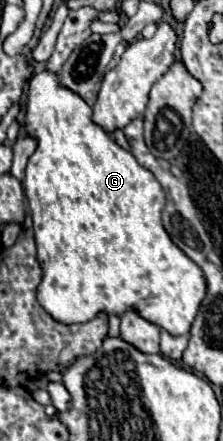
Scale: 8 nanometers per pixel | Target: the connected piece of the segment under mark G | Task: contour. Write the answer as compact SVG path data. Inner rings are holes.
M42 71L36 73L30 79L30 91L28 91L28 107L26 107L26 133L38 139L38 149L34 151L34 155L28 159L26 165L26 179L24 179L24 193L32 211L32 219L34 219L34 237L36 237L36 255L38 255L38 263L42 267L42 281L38 285L38 303L44 307L46 313L50 313L58 323L64 325L72 325L72 323L86 323L90 319L94 319L98 313L106 313L106 315L122 315L128 309L134 309L142 319L158 325L160 329L166 329L170 335L186 335L192 327L192 321L196 317L196 311L206 295L206 279L202 269L190 261L168 237L164 225L162 225L162 209L166 203L166 195L164 189L160 187L160 183L154 179L154 175L140 167L138 161L134 159L134 155L126 149L122 149L102 127L98 127L92 121L92 109L84 103L84 99L80 95L76 95L74 91L62 87L58 83L58 77L50 71Z

